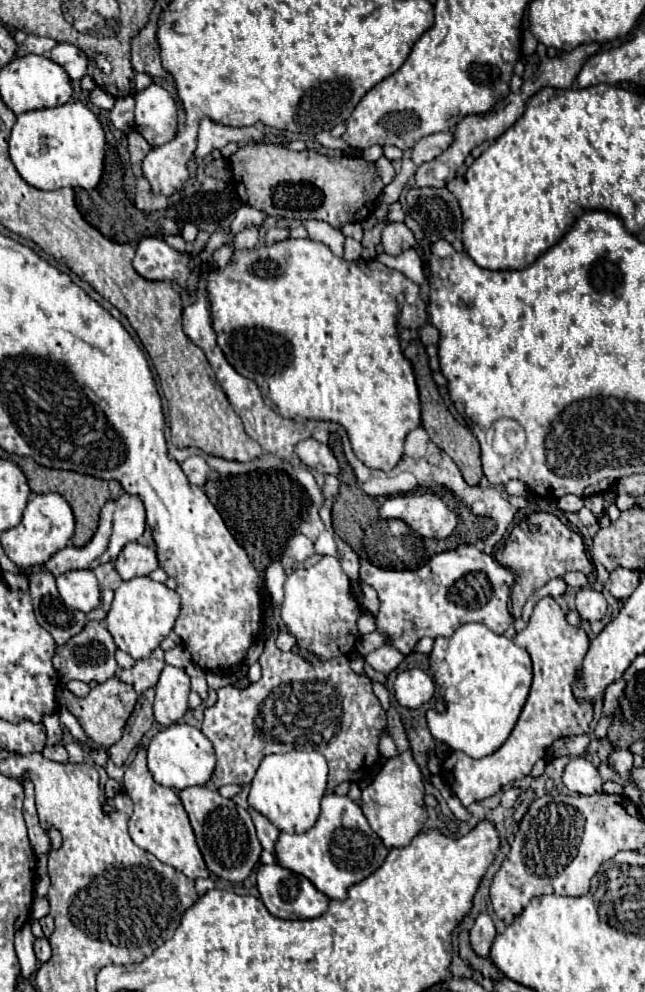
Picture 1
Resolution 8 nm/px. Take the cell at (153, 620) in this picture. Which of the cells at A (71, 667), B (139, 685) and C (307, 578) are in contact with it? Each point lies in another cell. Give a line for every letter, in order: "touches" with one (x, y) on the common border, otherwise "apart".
A: touches (110, 634)
B: touches (148, 656)
C: apart

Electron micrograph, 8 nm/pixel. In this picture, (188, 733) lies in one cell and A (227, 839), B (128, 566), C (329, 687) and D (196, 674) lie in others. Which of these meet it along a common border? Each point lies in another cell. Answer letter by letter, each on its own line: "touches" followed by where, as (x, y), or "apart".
A: touches (193, 786)
B: apart
C: touches (214, 753)
D: apart

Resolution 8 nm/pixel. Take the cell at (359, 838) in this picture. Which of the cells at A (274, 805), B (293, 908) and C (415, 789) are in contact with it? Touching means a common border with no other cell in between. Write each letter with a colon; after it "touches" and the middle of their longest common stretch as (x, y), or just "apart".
A: touches (315, 821)
B: touches (305, 878)
C: touches (371, 827)

